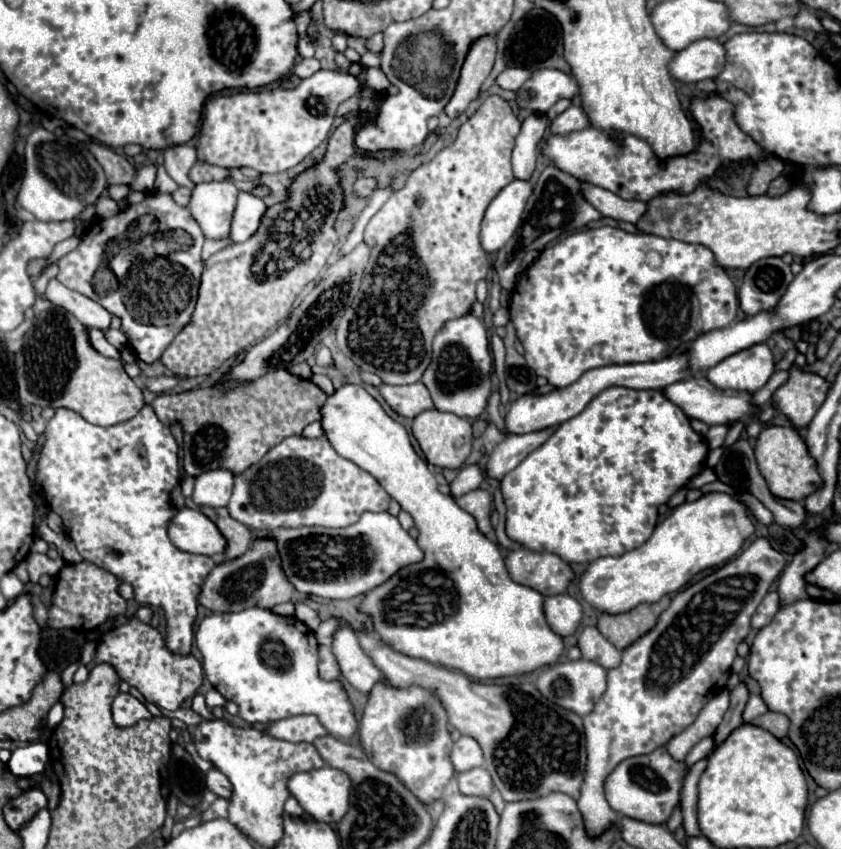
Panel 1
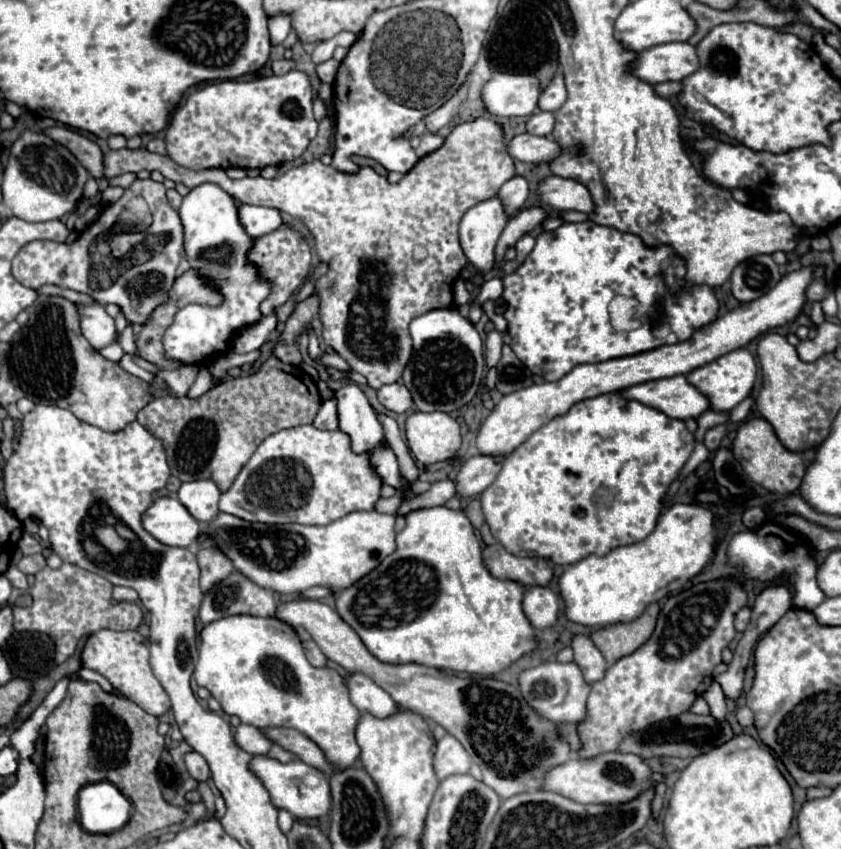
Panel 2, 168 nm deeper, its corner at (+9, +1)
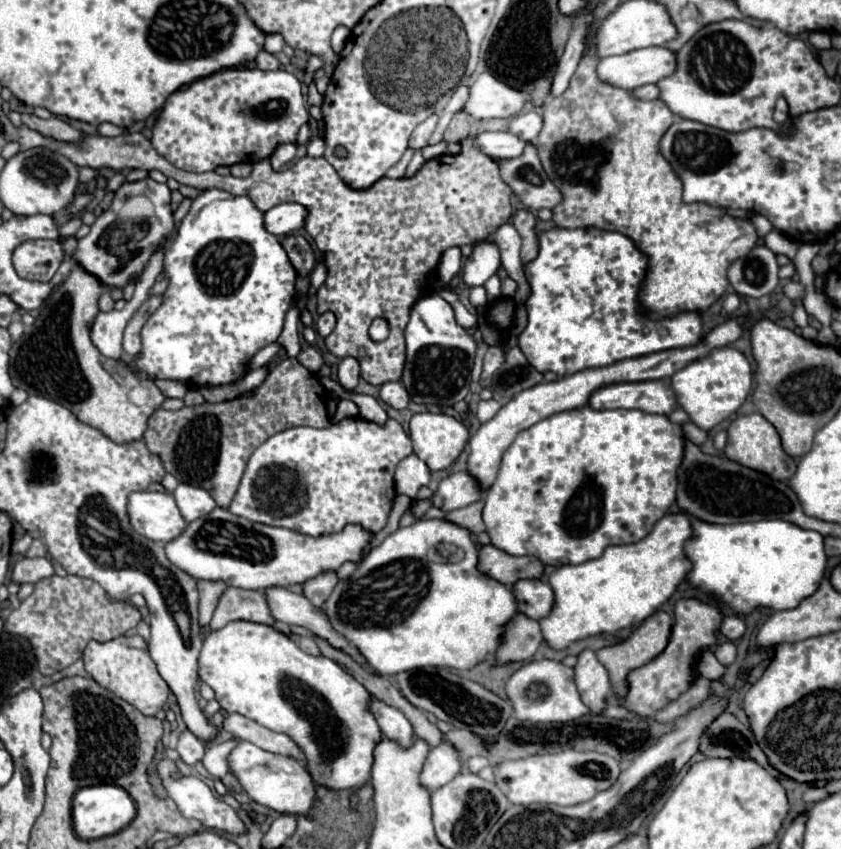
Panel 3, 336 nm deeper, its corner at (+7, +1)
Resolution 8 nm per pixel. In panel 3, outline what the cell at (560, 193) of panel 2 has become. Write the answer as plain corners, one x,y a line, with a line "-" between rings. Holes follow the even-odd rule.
533,143
525,145
525,151
517,159
495,159
503,183
511,187
515,197
529,209
553,209
561,203
561,193
545,175
537,149

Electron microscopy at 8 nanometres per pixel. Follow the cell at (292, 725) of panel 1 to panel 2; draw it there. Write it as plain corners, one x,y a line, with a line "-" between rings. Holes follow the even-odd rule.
239,725
235,729
235,741
239,747
243,747
253,755
265,755
273,745
273,741
265,735
265,731
253,725

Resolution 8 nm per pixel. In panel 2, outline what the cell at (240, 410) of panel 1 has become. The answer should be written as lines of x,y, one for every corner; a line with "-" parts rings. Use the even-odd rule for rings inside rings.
269,357
253,375
225,379
197,399
191,399
187,395
153,397
137,413
137,421
147,431
151,431
157,439
161,439
161,443
165,445
167,461
169,461
173,477
177,477
179,481
211,479
217,483
217,487
221,491
227,491
227,487
231,487
237,473
241,471
241,467
255,453
255,447
259,447
259,443
263,443
263,439
267,439
267,435
273,435
275,431
281,431
287,427
311,423
313,417
319,413
319,407
321,407
321,397
319,397
317,385
301,367
285,365
279,359

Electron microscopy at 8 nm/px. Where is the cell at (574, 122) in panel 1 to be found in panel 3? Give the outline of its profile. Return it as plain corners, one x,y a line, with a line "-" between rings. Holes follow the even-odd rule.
529,111
529,113
519,113
509,119
509,131
517,135
521,141
533,141
543,127
543,119
539,113

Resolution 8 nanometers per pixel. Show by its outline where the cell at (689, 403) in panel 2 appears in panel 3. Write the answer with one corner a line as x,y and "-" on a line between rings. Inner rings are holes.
637,381
637,383
611,383
595,389
589,395
591,409
639,409
645,413
669,415
675,407
675,395
663,381

